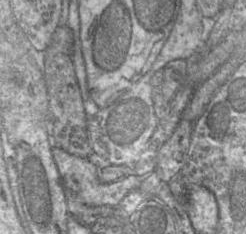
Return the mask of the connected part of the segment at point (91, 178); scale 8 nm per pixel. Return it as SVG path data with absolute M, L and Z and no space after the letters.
M57 146L52 148L52 153L62 179L68 213L77 218L88 207L100 205L117 207L130 191L140 187L144 178L136 173L129 173L119 181L103 183L98 179L98 167L89 159L70 154Z

